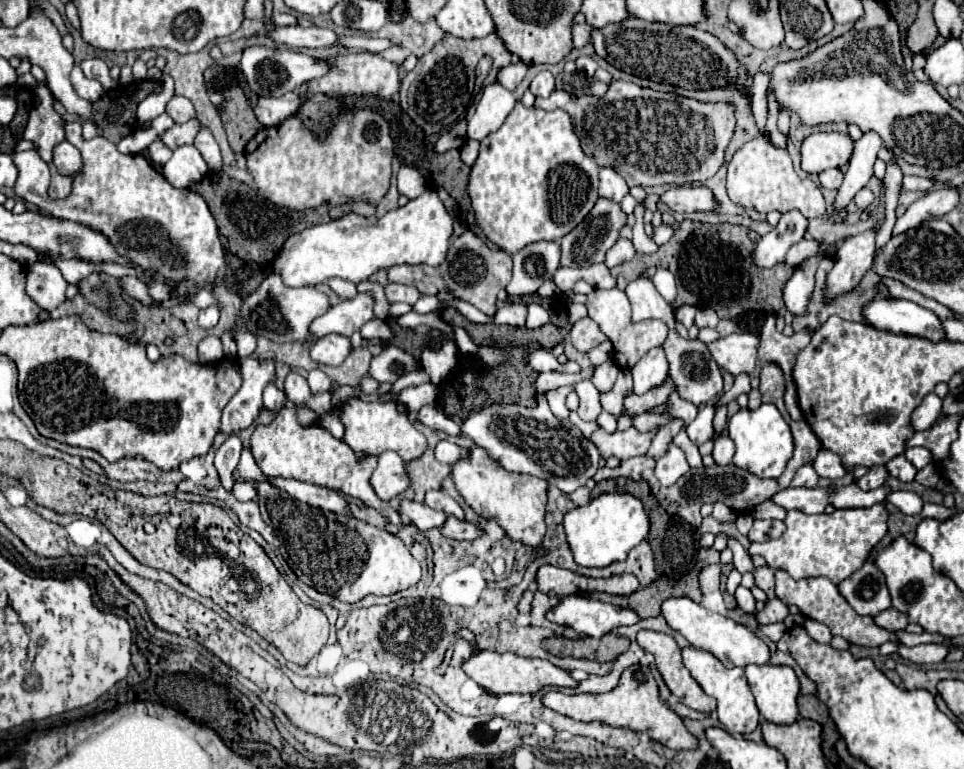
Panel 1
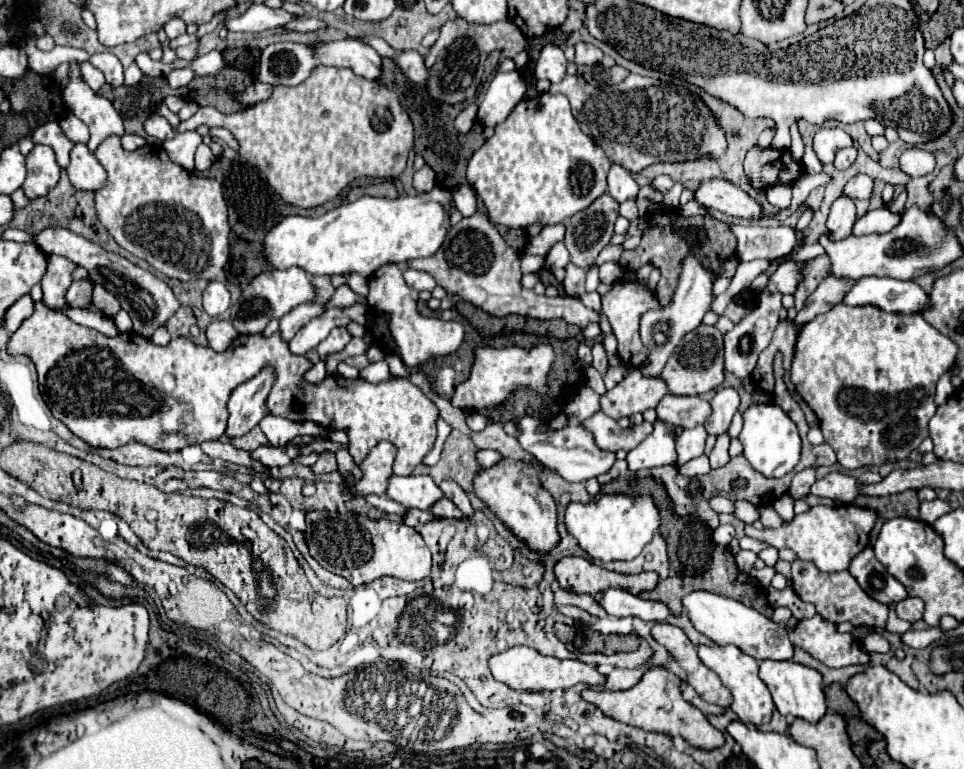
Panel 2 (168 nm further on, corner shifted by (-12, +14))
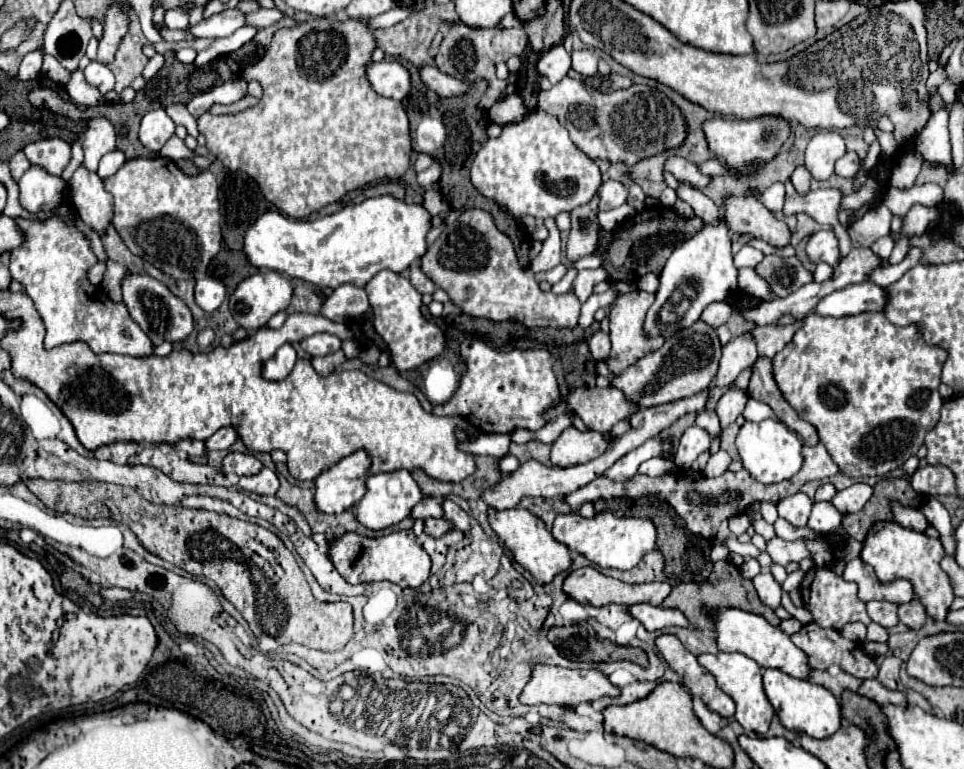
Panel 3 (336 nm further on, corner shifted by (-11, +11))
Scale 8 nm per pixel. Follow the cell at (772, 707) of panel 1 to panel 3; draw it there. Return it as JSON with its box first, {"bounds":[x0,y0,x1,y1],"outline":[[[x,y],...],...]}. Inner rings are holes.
{"bounds":[764,669,842,739],"outline":[[[766,669],[764,671],[764,691],[780,717],[780,723],[798,733],[806,733],[814,739],[826,739],[832,737],[842,727],[842,707],[840,701],[824,687],[814,685],[810,681],[794,679],[778,669]]]}

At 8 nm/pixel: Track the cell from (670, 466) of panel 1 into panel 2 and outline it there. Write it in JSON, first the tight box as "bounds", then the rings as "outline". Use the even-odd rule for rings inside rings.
{"bounds":[675,426,707,466],"outline":[[[695,426],[689,430],[683,430],[683,434],[677,438],[677,460],[675,466],[683,466],[691,458],[697,458],[703,454],[707,432],[703,426]]]}

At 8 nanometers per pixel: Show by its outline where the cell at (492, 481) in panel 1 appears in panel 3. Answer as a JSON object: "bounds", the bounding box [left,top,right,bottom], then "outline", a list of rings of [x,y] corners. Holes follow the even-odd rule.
{"bounds":[488,507,572,585],"outline":[[[514,507],[508,511],[488,511],[488,517],[490,517],[490,527],[498,535],[498,539],[512,551],[514,561],[518,565],[522,565],[536,579],[538,585],[552,583],[552,579],[558,573],[566,571],[572,565],[570,549],[564,547],[562,543],[558,543],[552,537],[552,533],[546,529],[544,521],[536,519],[536,515],[532,515],[530,511]]]}

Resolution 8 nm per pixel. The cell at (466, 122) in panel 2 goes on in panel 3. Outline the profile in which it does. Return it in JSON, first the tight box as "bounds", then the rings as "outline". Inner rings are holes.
{"bounds":[436,25,528,111],"outline":[[[454,25],[448,29],[448,33],[442,39],[442,45],[438,49],[436,55],[436,67],[442,73],[448,73],[456,79],[468,79],[468,81],[476,81],[476,79],[485,79],[488,82],[488,88],[480,103],[479,109],[487,111],[490,107],[500,99],[505,87],[506,80],[501,80],[496,76],[496,63],[506,61],[512,55],[520,55],[528,45],[528,37],[524,33],[524,29],[476,29],[476,27],[468,27],[468,25]]]}

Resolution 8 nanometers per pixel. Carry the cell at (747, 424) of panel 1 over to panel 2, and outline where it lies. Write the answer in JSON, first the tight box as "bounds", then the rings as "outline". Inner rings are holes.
{"bounds":[739,402,801,478],"outline":[[[773,402],[751,404],[743,412],[743,430],[739,434],[739,440],[743,444],[743,456],[757,472],[767,478],[781,478],[791,472],[801,454],[801,438],[795,422],[779,404]]]}

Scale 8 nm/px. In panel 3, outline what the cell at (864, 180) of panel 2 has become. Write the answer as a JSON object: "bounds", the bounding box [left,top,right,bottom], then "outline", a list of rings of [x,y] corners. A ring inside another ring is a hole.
{"bounds":[784,181,840,223],"outline":[[[790,181],[786,185],[786,199],[784,199],[784,215],[798,215],[806,213],[818,223],[838,223],[838,205],[840,205],[840,191],[836,189],[816,189],[810,193],[800,195]]]}

